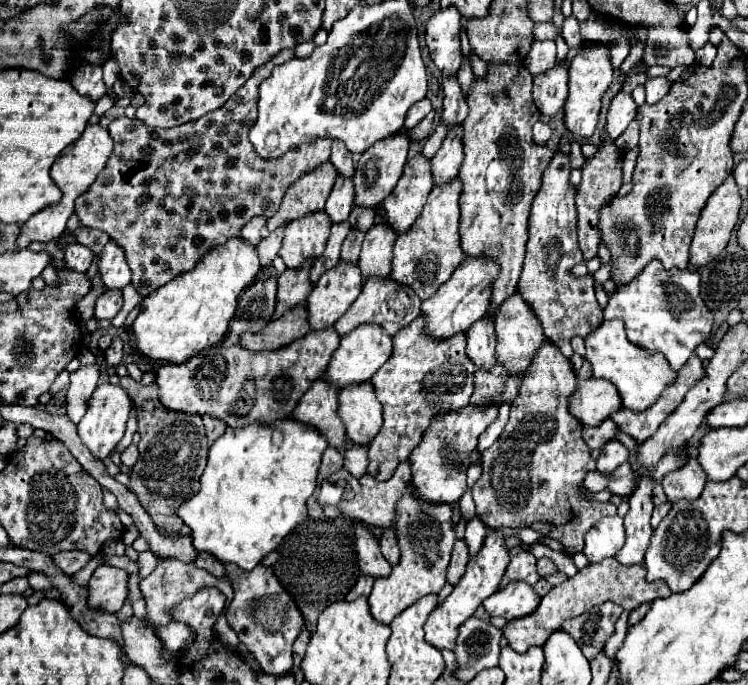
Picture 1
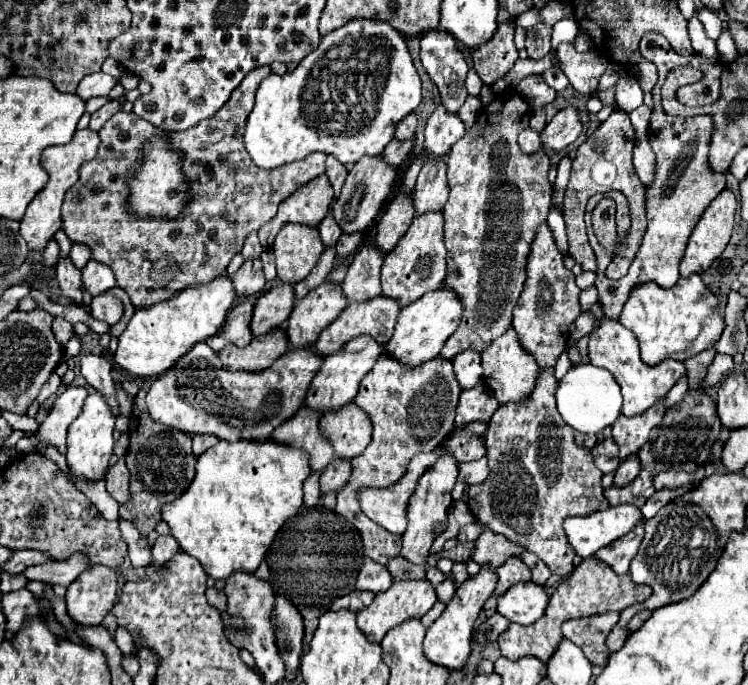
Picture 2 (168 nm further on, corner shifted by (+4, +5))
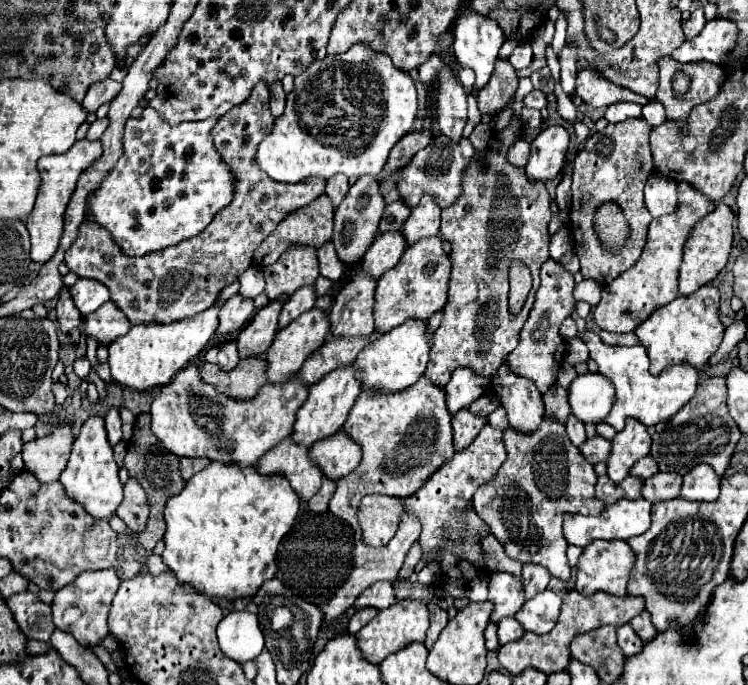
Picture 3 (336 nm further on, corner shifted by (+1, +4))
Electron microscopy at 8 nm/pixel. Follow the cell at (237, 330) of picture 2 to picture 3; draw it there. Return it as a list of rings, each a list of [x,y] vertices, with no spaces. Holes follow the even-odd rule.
[[[226,342],[222,346],[214,346],[210,350],[206,350],[206,362],[212,362],[216,366],[220,366],[222,372],[230,372],[236,368],[238,364],[238,350],[234,346],[234,342]]]

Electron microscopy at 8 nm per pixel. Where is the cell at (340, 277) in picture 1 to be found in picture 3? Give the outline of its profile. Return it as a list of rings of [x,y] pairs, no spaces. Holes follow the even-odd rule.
[[[308,310],[304,312],[300,318],[296,318],[294,322],[290,322],[284,330],[280,330],[272,342],[272,346],[266,352],[266,362],[268,362],[268,370],[266,370],[266,378],[270,384],[280,384],[286,382],[288,378],[296,376],[298,370],[302,368],[304,360],[316,350],[320,348],[326,338],[328,338],[328,316],[322,310]]]

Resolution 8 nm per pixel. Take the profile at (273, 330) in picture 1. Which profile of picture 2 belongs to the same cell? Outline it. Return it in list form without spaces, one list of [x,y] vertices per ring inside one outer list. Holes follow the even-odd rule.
[[[281,327],[265,335],[253,337],[247,347],[227,345],[219,351],[221,363],[227,369],[267,369],[277,357],[289,349],[289,337]]]

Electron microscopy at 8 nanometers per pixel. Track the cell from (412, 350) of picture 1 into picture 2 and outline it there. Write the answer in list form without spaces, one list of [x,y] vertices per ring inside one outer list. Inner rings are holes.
[[[381,355],[369,375],[365,375],[361,381],[355,403],[371,417],[373,439],[359,457],[351,459],[353,473],[349,483],[337,495],[335,511],[359,531],[363,553],[381,565],[385,565],[393,553],[401,551],[401,535],[389,533],[365,517],[357,503],[357,489],[393,485],[405,473],[405,465],[415,453],[433,451],[445,437],[449,437],[449,433],[455,429],[453,421],[459,393],[461,385],[455,377],[453,361],[443,357],[409,367],[405,363],[401,365],[401,361],[395,361],[389,355]]]

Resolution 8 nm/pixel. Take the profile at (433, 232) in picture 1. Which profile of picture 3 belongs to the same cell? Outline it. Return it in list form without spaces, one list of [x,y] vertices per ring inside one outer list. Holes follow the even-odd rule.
[[[428,238],[406,248],[400,262],[388,270],[376,286],[374,330],[388,334],[392,328],[404,324],[408,318],[428,322],[430,316],[444,308],[450,280],[450,256],[442,250],[442,240]]]

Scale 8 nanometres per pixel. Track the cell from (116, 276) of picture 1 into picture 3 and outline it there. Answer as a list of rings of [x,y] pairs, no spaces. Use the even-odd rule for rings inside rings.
[[[78,278],[78,282],[70,290],[70,296],[82,316],[92,314],[104,302],[108,302],[108,290],[104,290],[104,286],[100,286],[100,282],[92,282],[86,278]]]

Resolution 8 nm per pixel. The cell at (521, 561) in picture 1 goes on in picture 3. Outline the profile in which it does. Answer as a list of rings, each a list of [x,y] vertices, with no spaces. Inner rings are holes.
[[[494,572],[488,580],[488,600],[494,604],[490,620],[498,624],[506,616],[514,616],[526,602],[520,578],[506,572]]]

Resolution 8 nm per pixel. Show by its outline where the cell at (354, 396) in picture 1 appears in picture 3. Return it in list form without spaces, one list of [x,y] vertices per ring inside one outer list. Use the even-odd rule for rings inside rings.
[[[340,430],[332,438],[316,442],[308,450],[308,458],[320,466],[326,478],[338,482],[358,466],[360,446],[356,446],[356,442],[348,442],[348,438],[344,438],[344,432]]]

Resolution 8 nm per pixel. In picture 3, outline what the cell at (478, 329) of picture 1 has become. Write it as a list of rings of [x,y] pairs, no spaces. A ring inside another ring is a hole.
[[[456,370],[452,374],[452,380],[448,382],[446,390],[446,406],[450,414],[456,414],[464,408],[468,408],[474,400],[478,400],[484,390],[482,390],[484,378],[476,378],[472,370]]]

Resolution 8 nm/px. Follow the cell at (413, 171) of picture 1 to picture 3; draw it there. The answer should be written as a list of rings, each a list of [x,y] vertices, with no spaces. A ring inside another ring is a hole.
[[[402,232],[380,234],[374,240],[374,244],[368,248],[368,252],[364,254],[362,270],[368,276],[378,280],[386,270],[396,266],[396,262],[404,254],[404,250],[406,250],[406,240],[404,240]]]

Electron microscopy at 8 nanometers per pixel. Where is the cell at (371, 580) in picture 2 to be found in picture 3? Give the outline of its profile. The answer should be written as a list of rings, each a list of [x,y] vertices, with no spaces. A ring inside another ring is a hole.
[[[376,582],[372,586],[368,586],[364,590],[364,594],[360,594],[360,598],[356,598],[354,608],[376,608],[376,610],[384,610],[388,606],[392,606],[394,600],[394,588],[392,582]]]

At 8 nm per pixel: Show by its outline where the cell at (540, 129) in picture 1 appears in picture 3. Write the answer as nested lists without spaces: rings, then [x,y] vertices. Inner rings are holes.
[[[516,140],[508,154],[506,154],[506,160],[512,164],[512,166],[518,166],[518,168],[524,168],[526,162],[528,162],[528,150],[530,150],[530,144],[524,142],[524,140]]]

